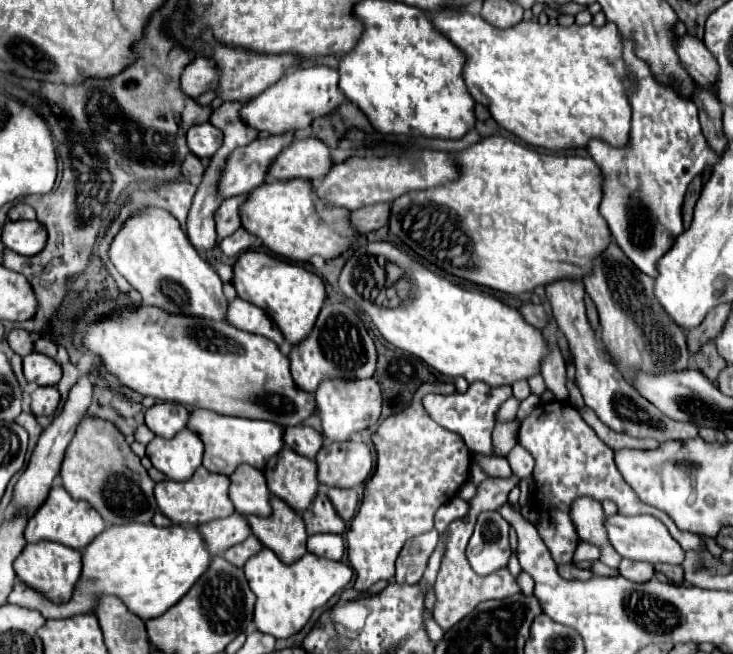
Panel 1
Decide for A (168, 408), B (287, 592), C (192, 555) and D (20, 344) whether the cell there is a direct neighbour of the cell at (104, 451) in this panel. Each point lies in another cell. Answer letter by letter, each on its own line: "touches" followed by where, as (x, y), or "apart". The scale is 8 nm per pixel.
A: apart
B: apart
C: touches (129, 523)
D: apart

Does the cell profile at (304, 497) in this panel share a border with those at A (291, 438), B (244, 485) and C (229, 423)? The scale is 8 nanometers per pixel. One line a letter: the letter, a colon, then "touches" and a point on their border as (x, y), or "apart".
A: touches (298, 453)
B: touches (266, 483)
C: touches (273, 456)

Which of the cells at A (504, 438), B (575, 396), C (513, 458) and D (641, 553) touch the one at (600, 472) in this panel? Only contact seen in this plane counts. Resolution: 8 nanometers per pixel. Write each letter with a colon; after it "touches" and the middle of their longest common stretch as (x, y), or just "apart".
A: touches (517, 432)
B: touches (572, 405)
C: touches (530, 455)
D: touches (660, 521)

